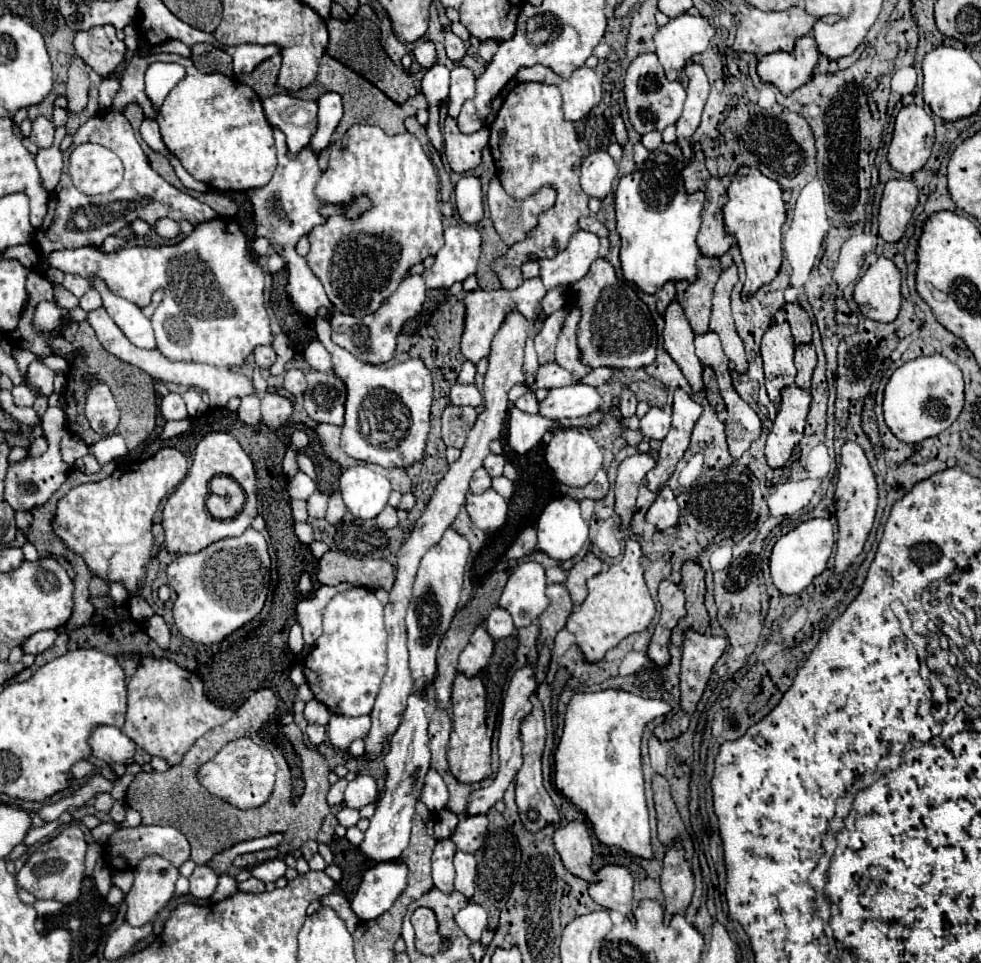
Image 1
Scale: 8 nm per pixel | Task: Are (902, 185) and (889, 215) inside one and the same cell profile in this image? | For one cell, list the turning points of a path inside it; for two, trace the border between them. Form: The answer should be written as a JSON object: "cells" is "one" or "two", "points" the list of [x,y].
{"cells":"one","points":[[892,200]]}

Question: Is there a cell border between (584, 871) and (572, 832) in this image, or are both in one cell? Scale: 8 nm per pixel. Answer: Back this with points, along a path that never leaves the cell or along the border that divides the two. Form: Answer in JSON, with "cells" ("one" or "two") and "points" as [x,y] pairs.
{"cells":"one","points":[[579,852]]}

